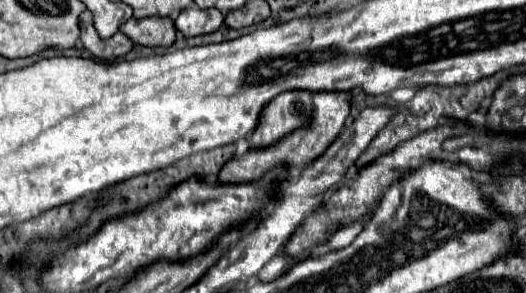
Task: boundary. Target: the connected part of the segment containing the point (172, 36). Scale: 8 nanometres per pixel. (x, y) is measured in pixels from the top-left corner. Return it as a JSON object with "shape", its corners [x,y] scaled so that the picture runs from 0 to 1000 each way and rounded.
{"shape":[[[247,61],[232,96],[232,116],[240,116],[251,143],[270,150],[270,157],[285,157],[285,164],[300,164],[300,157],[327,157],[335,137],[335,89],[323,61]]]}

